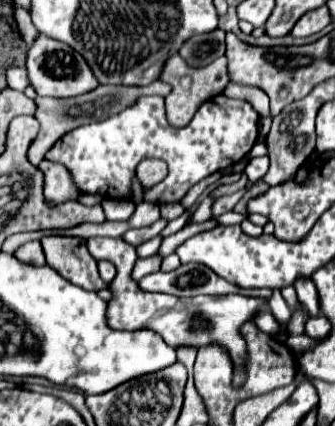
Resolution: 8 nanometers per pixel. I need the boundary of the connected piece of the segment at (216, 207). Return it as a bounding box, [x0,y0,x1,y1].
[213,188,249,216]

